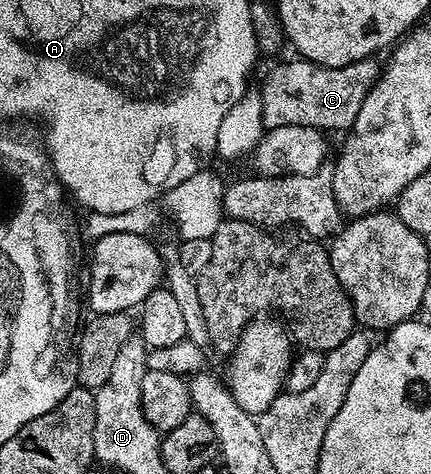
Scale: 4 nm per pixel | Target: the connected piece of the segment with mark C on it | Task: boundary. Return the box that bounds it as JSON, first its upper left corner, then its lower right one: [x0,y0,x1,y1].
[261,57,381,133]

